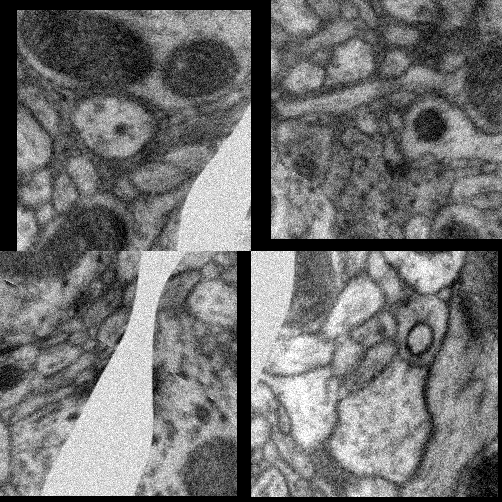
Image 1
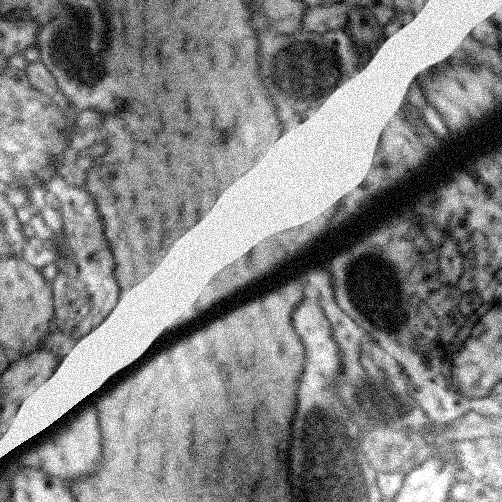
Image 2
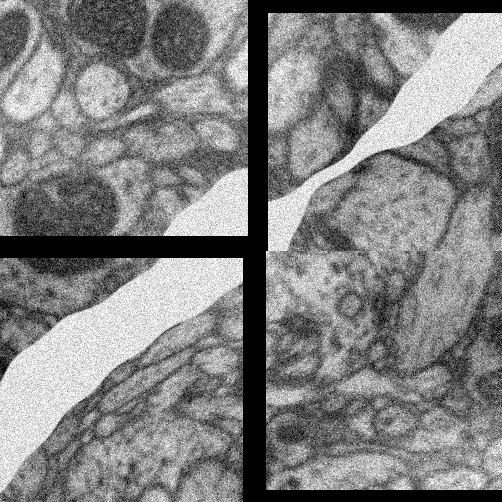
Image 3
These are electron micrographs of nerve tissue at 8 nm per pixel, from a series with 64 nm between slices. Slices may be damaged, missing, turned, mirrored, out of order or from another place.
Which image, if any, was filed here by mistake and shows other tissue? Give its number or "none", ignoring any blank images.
2

